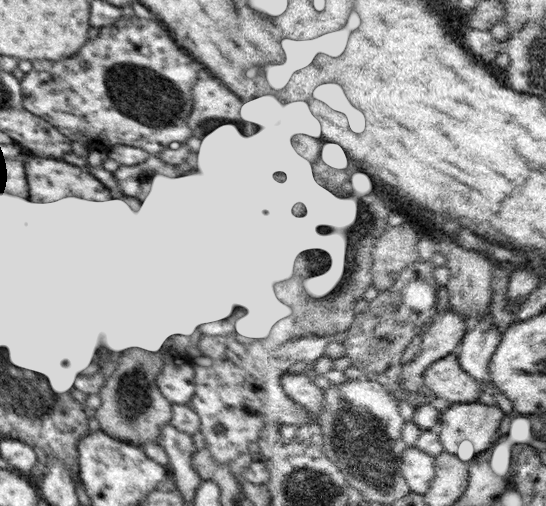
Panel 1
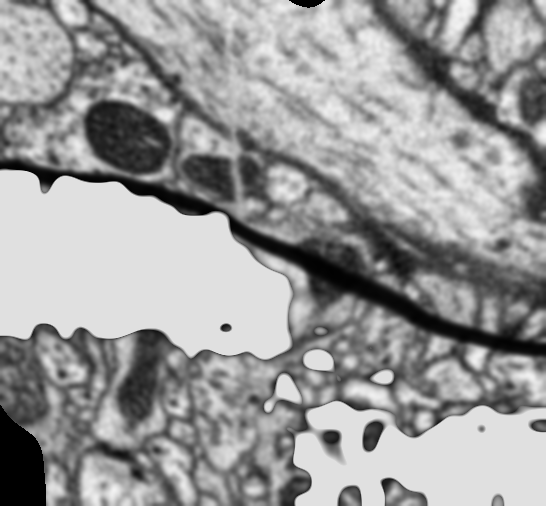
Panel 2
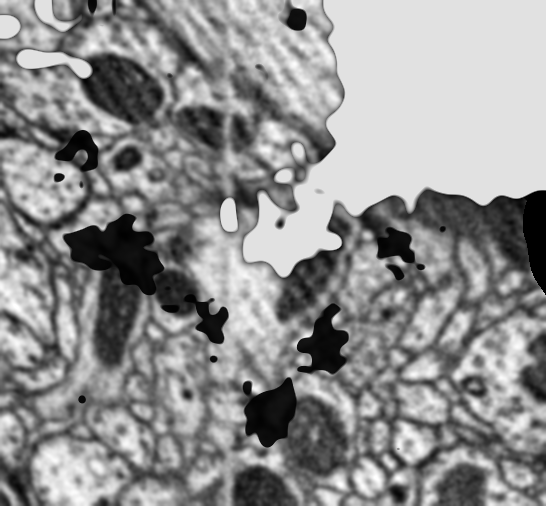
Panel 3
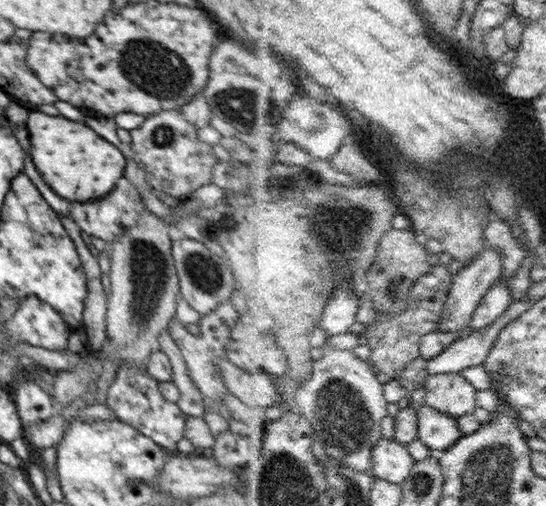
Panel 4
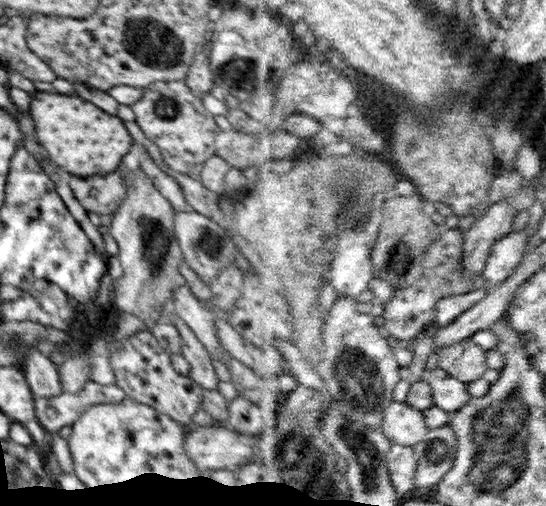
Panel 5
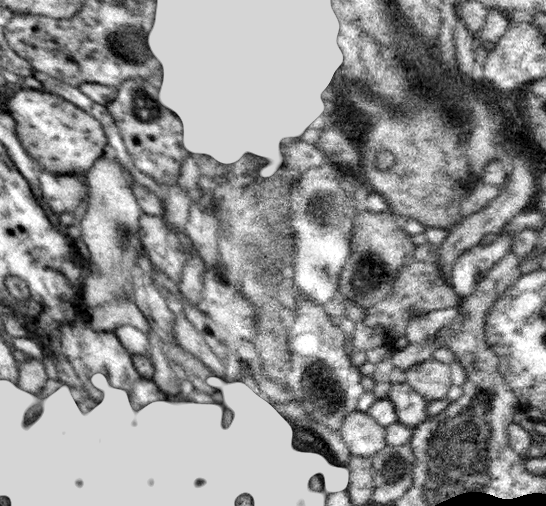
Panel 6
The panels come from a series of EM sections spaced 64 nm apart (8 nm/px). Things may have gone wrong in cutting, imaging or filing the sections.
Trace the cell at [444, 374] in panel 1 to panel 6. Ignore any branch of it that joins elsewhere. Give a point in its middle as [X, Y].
[435, 380]

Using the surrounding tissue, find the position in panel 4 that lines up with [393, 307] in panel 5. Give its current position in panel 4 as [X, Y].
[383, 341]

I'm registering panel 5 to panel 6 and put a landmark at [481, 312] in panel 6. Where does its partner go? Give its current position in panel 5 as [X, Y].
[514, 293]

